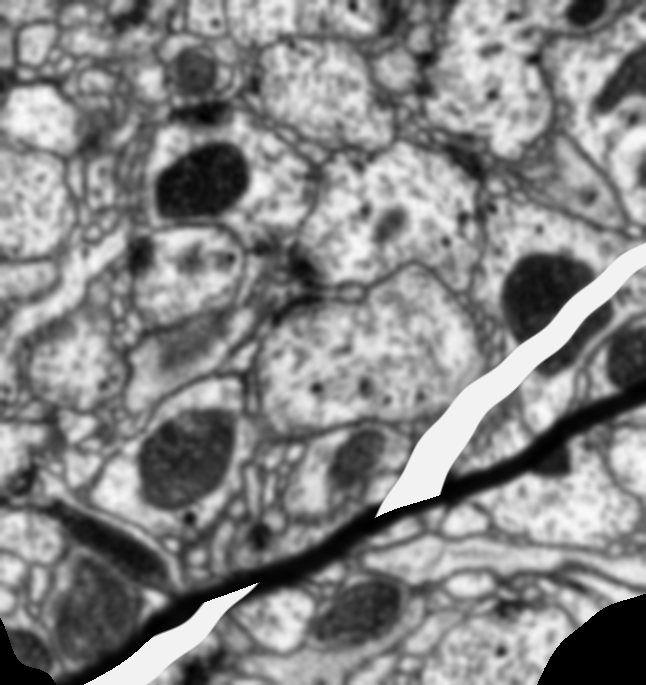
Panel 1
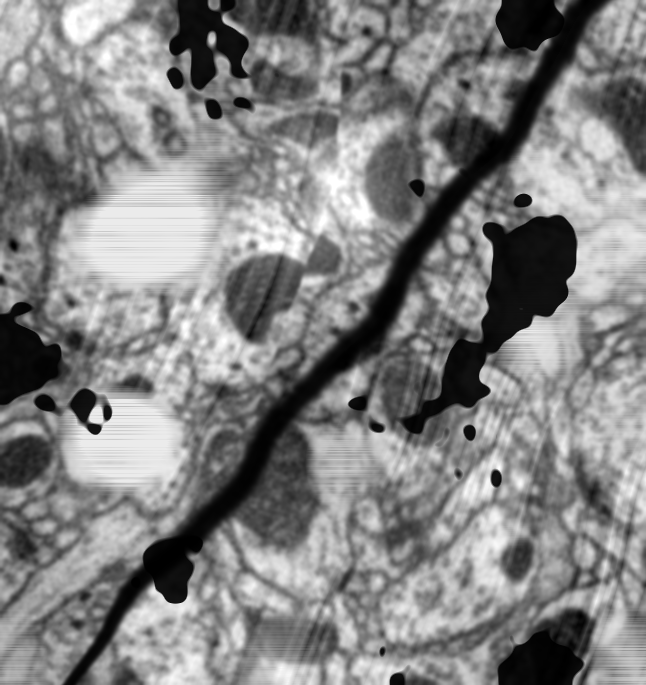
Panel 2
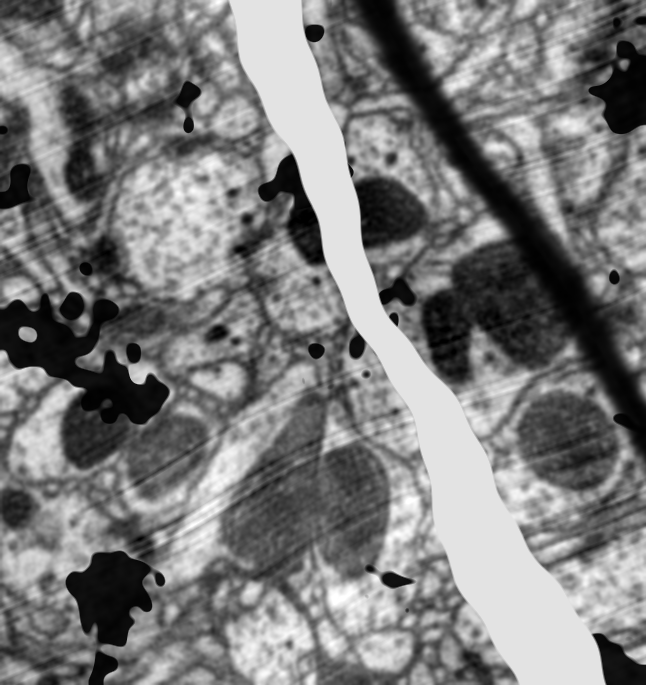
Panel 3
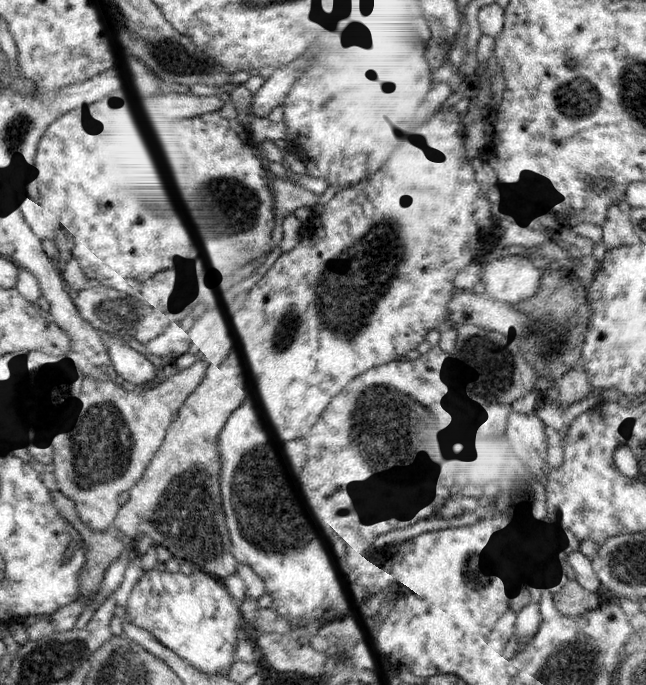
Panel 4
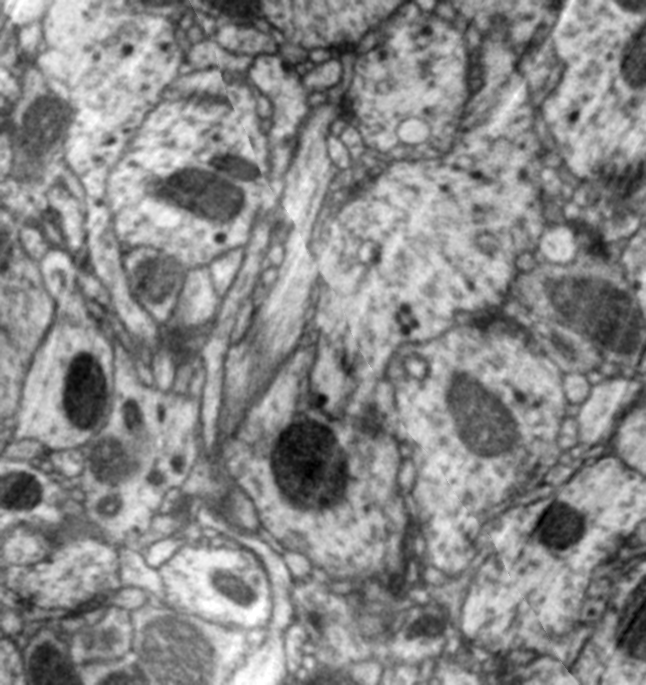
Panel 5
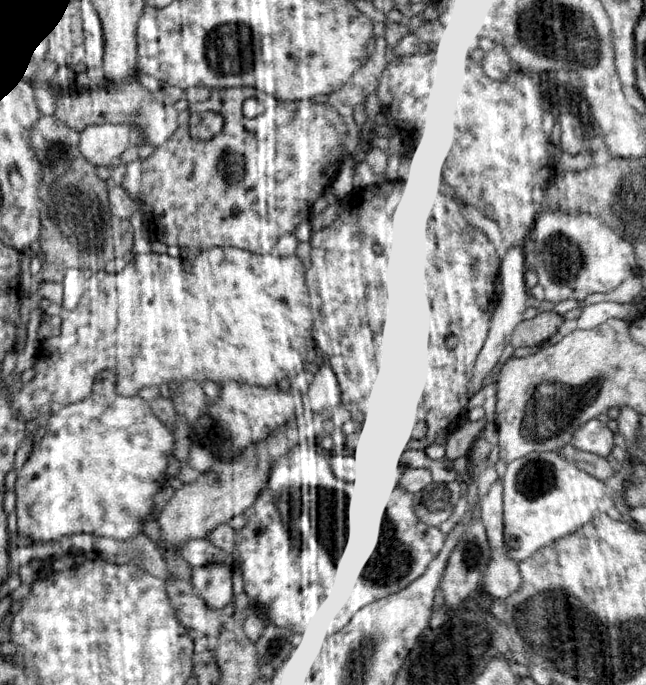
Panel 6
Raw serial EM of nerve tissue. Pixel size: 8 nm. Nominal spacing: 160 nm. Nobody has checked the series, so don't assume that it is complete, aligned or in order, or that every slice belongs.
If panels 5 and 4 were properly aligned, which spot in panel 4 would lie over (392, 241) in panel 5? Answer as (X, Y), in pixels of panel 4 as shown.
(335, 302)

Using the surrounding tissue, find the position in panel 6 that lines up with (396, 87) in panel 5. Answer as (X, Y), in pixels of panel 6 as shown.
(85, 483)

